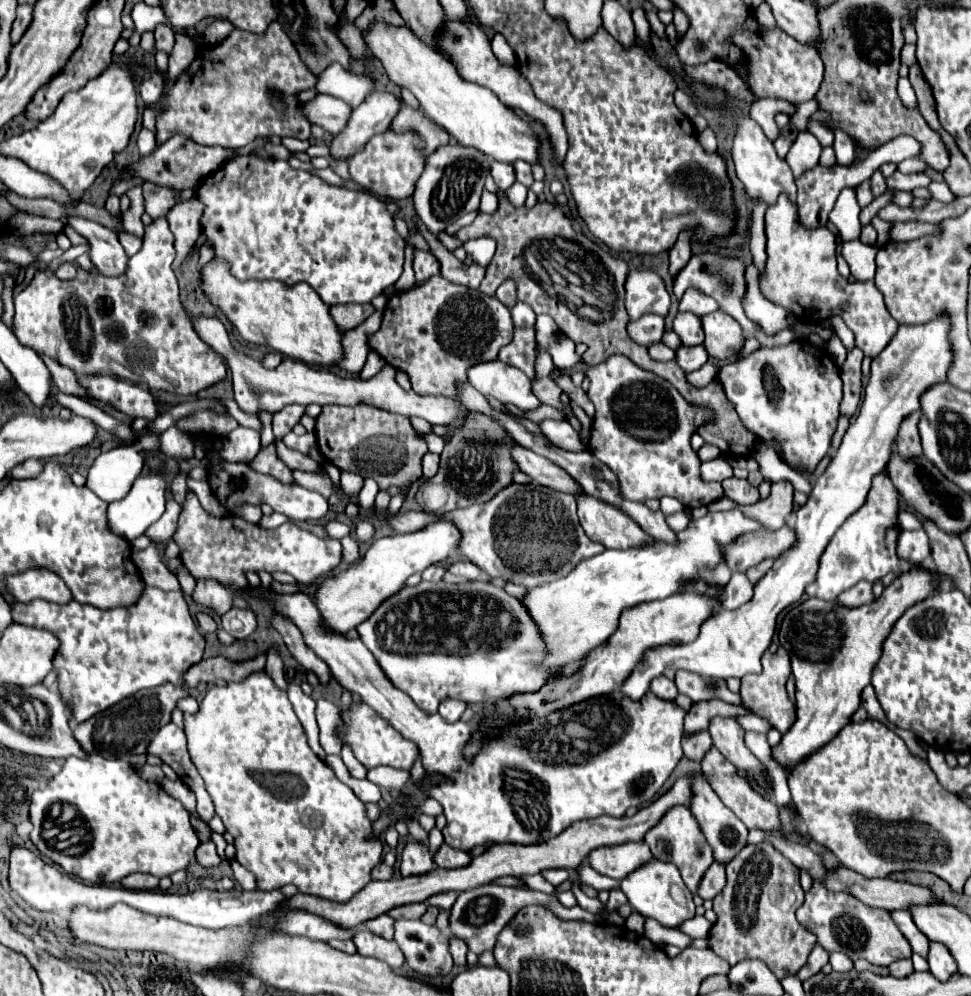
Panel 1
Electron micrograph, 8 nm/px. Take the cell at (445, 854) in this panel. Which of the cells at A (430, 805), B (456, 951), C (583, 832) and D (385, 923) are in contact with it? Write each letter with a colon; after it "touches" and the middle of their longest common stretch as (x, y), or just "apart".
A: apart
B: apart
C: touches (454, 867)
D: apart

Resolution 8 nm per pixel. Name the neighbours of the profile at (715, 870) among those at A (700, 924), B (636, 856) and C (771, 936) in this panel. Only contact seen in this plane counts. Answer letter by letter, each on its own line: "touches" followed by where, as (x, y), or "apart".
A: apart
B: apart
C: touches (725, 882)

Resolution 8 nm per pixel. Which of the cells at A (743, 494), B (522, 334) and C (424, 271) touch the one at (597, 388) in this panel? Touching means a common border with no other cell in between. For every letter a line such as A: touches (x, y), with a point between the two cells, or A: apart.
A: touches (722, 488)
B: apart
C: apart

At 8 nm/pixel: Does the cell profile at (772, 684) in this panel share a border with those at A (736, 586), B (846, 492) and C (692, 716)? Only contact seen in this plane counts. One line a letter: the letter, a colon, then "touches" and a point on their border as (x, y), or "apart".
A: apart
B: touches (761, 667)
C: touches (745, 708)

